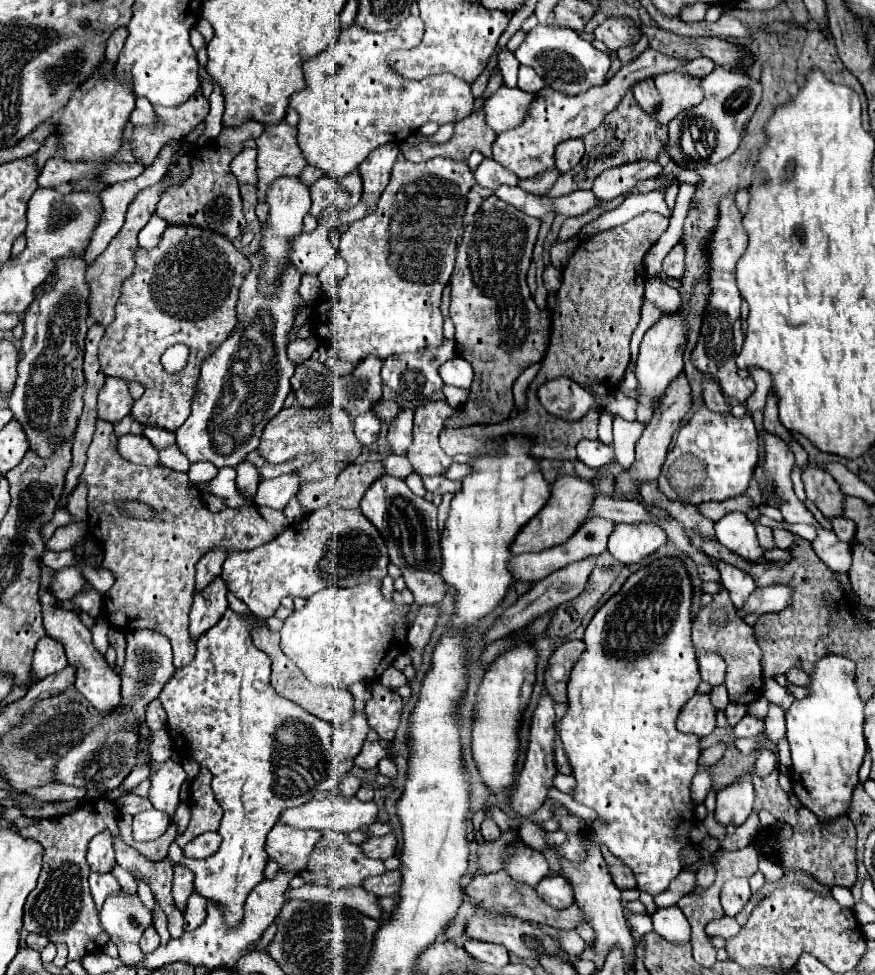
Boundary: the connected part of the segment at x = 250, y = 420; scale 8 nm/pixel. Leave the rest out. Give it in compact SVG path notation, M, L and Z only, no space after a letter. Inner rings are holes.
M254 253L250 261L254 263L254 269L240 289L236 329L224 345L204 361L200 369L200 389L192 401L192 413L176 431L176 443L192 463L210 461L216 467L236 467L242 463L246 455L260 445L264 427L282 409L282 403L290 393L294 363L286 357L288 331L294 325L296 309L308 305L298 295L300 273L296 267L290 267L282 277L278 299L266 299L258 291L258 253Z

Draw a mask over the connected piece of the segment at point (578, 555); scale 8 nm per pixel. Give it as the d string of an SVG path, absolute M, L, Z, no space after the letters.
M590 517L566 543L562 545L556 545L552 549L544 549L540 553L528 553L528 555L514 555L512 561L510 561L510 567L512 567L512 573L516 579L522 579L522 581L540 581L544 577L548 577L548 573L554 573L570 563L576 563L580 559L586 559L590 555L600 555L602 551L606 551L606 541L610 537L610 533L614 531L616 523L610 521L610 519L604 519L604 517Z

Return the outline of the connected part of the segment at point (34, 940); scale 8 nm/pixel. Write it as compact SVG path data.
M28 933L28 937L24 941L30 949L36 949L36 951L42 951L48 945L48 939L44 935L36 935L36 933Z

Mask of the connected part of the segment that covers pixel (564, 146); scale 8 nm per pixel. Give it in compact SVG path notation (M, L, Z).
M572 139L572 141L564 141L556 147L556 167L560 173L570 171L572 167L576 167L582 157L584 157L584 141L582 139Z

